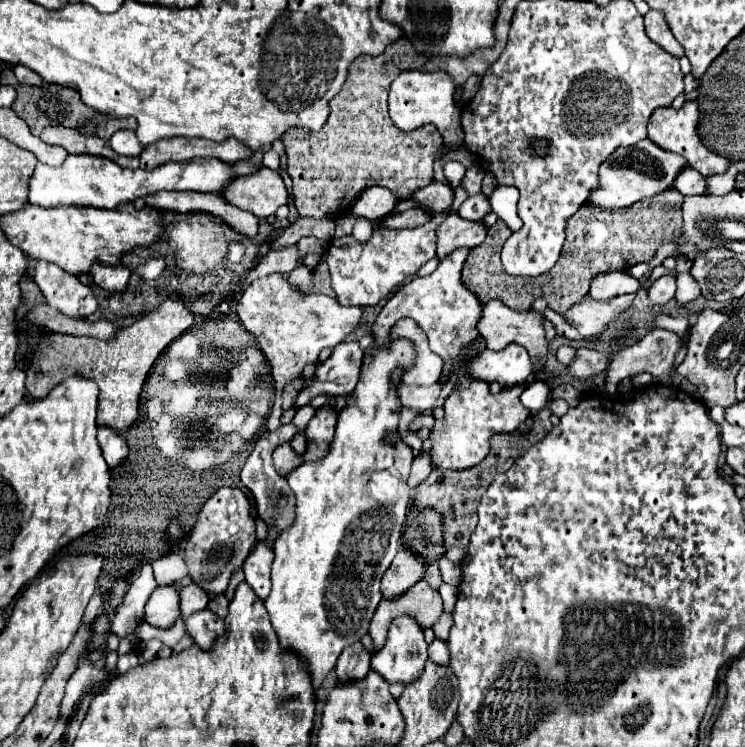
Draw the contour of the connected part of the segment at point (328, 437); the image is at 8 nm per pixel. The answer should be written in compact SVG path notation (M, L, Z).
M331 396L331 402L319 408L317 416L305 428L305 438L307 438L307 452L303 456L305 462L319 460L329 452L335 426L337 426L337 414L333 412L333 404L335 404L335 398Z

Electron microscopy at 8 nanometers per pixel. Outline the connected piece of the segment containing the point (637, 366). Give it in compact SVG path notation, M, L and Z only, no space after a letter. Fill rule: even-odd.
M657 328L657 330L647 332L645 338L641 338L637 344L623 348L623 350L619 350L617 354L613 354L613 356L609 358L609 366L607 366L607 372L605 372L605 386L603 386L605 394L613 396L613 394L615 394L615 386L617 386L621 380L633 378L633 374L641 374L641 372L649 372L649 374L651 374L653 378L657 378L661 384L671 384L671 378L673 378L671 372L673 372L673 366L675 366L673 356L675 356L675 352L677 352L681 346L683 346L683 340L681 340L677 334L669 332L669 330Z

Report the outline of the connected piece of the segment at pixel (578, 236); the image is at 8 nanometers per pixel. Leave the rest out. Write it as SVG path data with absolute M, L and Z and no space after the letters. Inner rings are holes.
M671 188L665 194L657 194L657 198L637 202L625 210L601 210L595 206L581 206L581 210L577 210L577 214L569 218L569 226L565 230L567 238L557 264L553 266L553 270L537 278L515 278L505 274L499 252L503 242L511 236L511 228L503 220L497 220L495 226L487 232L485 242L469 250L463 266L463 282L479 298L481 304L497 298L511 310L527 312L537 298L545 298L551 310L555 310L557 314L565 314L569 306L577 304L589 292L589 282L597 274L625 270L639 262L647 264L655 256L661 242L671 242L677 234L681 234L681 204L683 194Z

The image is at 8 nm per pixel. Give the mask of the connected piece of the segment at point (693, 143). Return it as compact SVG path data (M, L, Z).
M687 102L685 106L681 106L677 110L675 108L657 108L649 118L647 138L667 152L685 156L689 166L695 168L697 172L701 172L703 176L721 174L721 170L725 170L725 166L729 166L729 160L725 160L725 158L713 154L711 150L705 150L705 146L701 146L701 138L697 138L697 102Z

